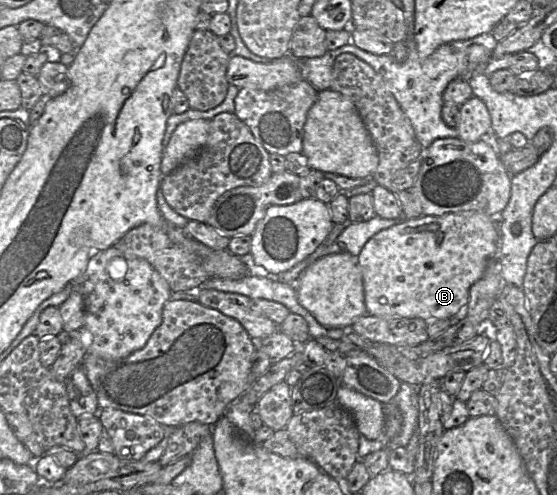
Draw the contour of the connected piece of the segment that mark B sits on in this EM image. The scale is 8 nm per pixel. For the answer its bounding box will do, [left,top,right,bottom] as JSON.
[358,211,497,320]

